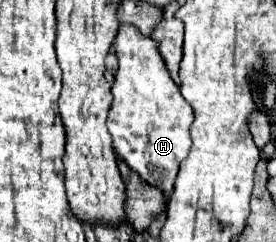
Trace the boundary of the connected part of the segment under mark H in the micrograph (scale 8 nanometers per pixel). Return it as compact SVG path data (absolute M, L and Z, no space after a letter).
M120 25L112 49L118 59L118 73L112 85L114 101L108 113L108 129L114 139L114 149L122 161L142 177L142 181L170 195L178 167L192 145L188 129L194 113L188 101L178 93L178 85L158 53L158 41L142 37L134 25Z

